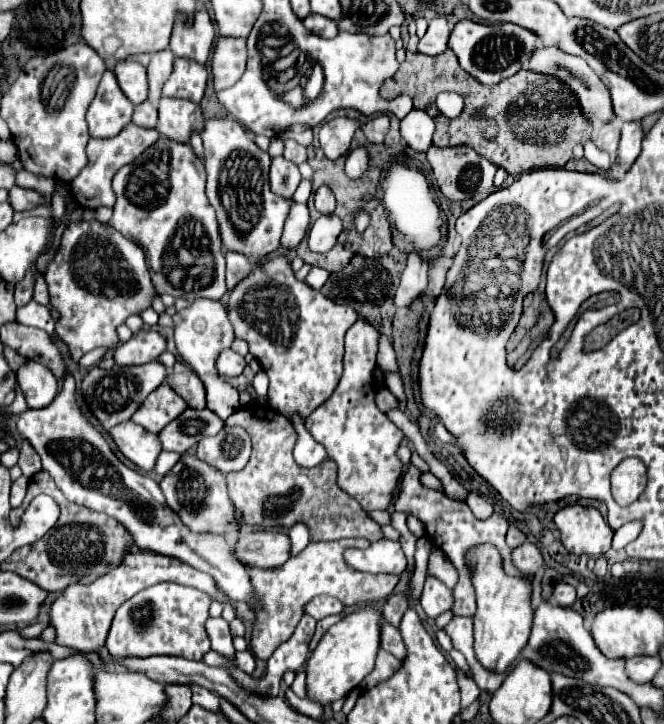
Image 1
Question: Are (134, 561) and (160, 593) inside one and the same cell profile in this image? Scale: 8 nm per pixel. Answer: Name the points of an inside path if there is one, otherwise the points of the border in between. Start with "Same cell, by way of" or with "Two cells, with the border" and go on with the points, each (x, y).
Two cells, with the border (104, 646), (115, 612), (119, 609), (119, 606), (149, 586), (160, 583), (175, 583), (193, 587), (207, 594), (212, 601)

